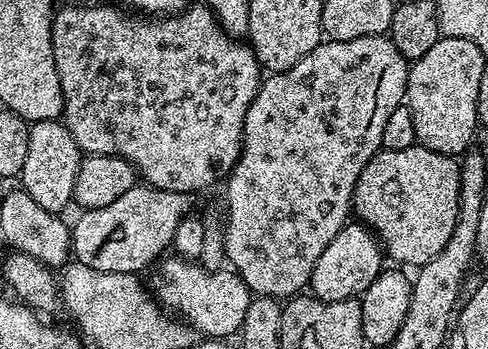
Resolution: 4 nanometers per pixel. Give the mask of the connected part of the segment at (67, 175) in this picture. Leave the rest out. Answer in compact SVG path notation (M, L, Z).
M47 119L31 124L28 128L28 140L30 149L26 153L26 165L22 165L18 179L22 189L42 209L47 211L63 212L63 207L73 202L74 181L78 177L78 169L82 152L80 146L74 141L74 137L64 126L63 122Z

